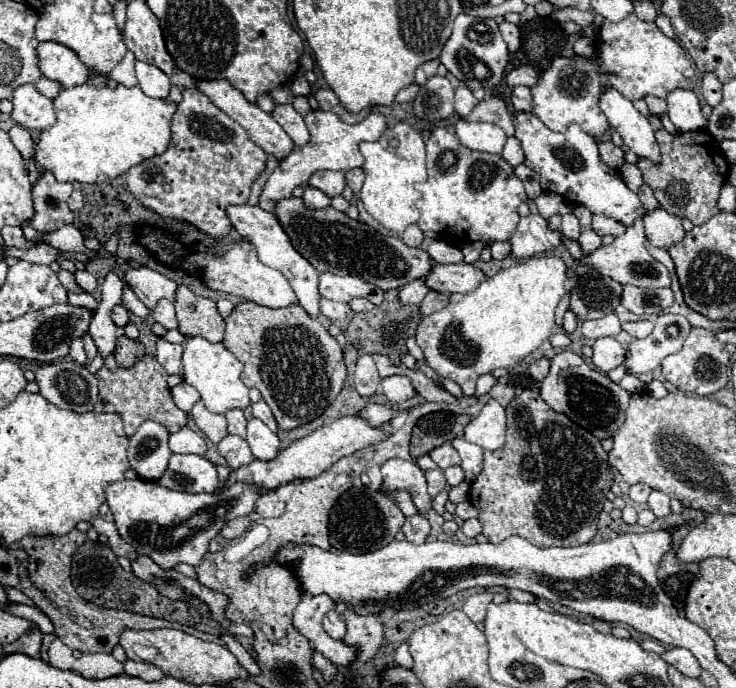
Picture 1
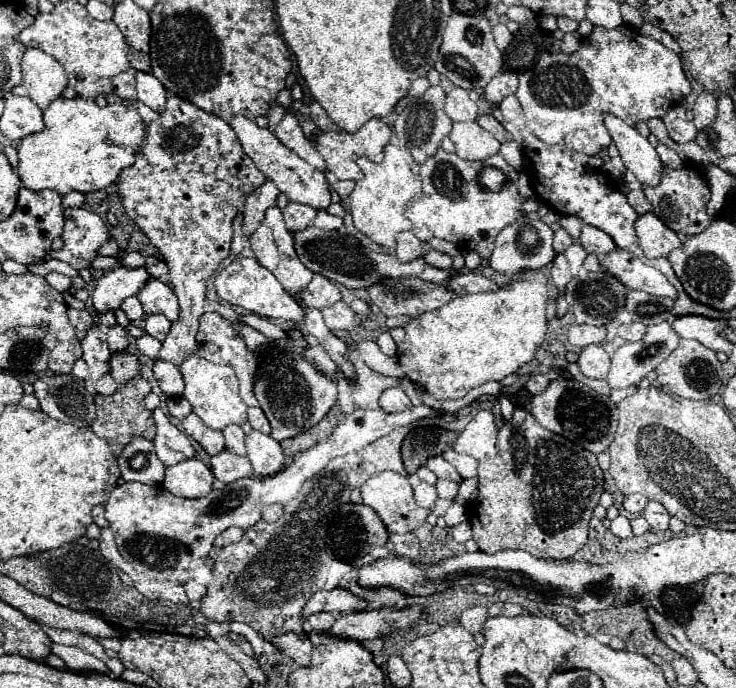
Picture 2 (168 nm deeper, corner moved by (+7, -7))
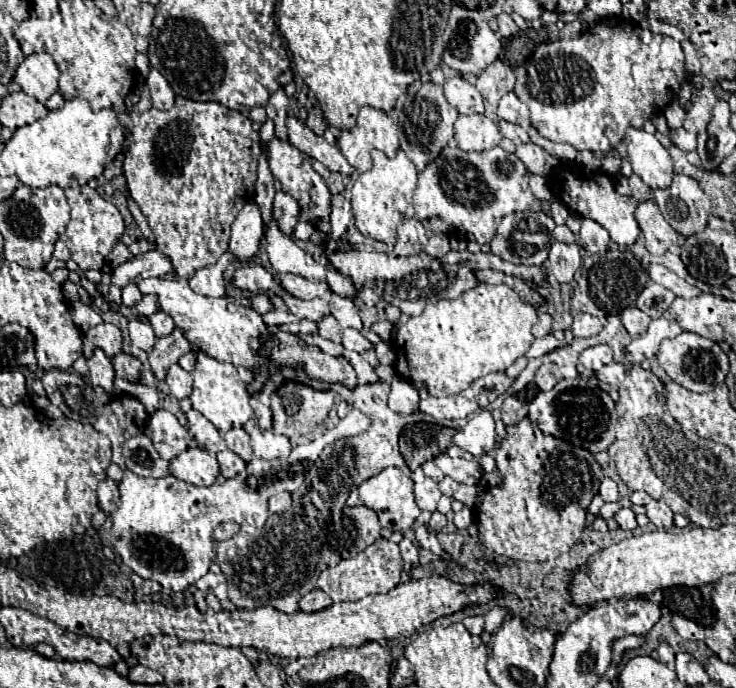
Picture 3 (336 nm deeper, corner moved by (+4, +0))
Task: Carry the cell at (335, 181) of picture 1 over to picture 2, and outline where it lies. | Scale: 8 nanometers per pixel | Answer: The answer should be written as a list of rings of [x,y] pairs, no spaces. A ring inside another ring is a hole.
[[[236,115],[230,121],[230,127],[236,131],[244,153],[256,163],[256,167],[270,179],[276,183],[276,187],[290,199],[296,203],[304,203],[310,205],[314,209],[326,209],[332,199],[330,199],[330,183],[324,175],[324,171],[308,165],[304,159],[300,159],[296,153],[292,153],[268,127],[260,127],[256,125],[256,121],[244,117],[244,115]]]

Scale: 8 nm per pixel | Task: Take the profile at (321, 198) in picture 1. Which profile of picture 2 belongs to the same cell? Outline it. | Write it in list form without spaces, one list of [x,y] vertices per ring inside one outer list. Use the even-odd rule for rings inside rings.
[[[290,201],[286,207],[284,207],[284,219],[286,219],[286,225],[290,231],[300,231],[300,229],[306,229],[314,223],[314,217],[316,217],[316,209],[310,207],[310,205],[302,205],[302,203],[294,203]]]

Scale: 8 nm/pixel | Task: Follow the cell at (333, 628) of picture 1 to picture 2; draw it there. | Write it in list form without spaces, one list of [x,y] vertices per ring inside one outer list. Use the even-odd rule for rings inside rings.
[[[316,613],[304,621],[306,633],[328,633],[334,625],[334,617],[330,613]]]

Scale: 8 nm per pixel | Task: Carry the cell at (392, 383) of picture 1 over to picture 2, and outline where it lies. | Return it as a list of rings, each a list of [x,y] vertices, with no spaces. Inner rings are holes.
[[[390,387],[390,389],[386,389],[386,391],[382,393],[382,397],[380,397],[380,407],[382,407],[384,411],[388,411],[388,413],[404,411],[404,409],[408,409],[410,405],[412,405],[412,403],[410,403],[410,399],[406,397],[406,393],[404,393],[402,387]]]

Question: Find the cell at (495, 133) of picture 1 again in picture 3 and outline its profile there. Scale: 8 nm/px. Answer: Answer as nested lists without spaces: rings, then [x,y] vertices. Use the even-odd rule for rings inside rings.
[[[485,114],[459,116],[455,122],[455,140],[465,152],[483,152],[501,142],[497,124]]]

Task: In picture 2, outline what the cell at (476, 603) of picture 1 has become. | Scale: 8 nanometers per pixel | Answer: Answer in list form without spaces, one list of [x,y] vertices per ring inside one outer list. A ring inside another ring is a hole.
[[[470,607],[470,609],[466,609],[466,611],[460,615],[458,623],[474,637],[475,634],[482,633],[484,623],[486,623],[488,617],[490,617],[490,615],[488,615],[486,607]]]

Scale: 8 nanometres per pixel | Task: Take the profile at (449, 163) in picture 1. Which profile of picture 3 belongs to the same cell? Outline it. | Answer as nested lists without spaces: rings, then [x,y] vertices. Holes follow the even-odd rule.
[[[501,146],[485,152],[465,152],[461,148],[443,148],[419,174],[415,190],[415,218],[435,234],[453,234],[473,238],[477,244],[489,244],[505,214],[541,210],[541,202],[529,190],[529,174],[523,162]]]

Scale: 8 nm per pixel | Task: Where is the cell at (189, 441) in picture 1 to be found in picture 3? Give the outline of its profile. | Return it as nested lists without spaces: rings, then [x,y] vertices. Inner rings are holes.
[[[157,410],[149,416],[145,434],[153,440],[153,446],[157,448],[163,460],[179,456],[183,450],[187,450],[191,442],[189,430],[181,426],[179,420],[167,410]]]

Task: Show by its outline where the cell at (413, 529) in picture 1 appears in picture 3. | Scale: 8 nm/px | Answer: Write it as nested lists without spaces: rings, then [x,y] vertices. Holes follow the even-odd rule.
[[[403,534],[403,540],[399,542],[399,550],[401,550],[401,558],[403,558],[403,562],[405,562],[405,572],[409,572],[413,566],[417,566],[419,546],[413,542],[411,536]]]

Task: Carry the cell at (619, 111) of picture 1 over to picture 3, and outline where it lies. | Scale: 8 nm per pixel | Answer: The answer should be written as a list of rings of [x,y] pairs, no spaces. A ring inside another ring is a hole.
[[[629,126],[623,142],[627,146],[627,158],[633,166],[633,174],[637,174],[653,190],[667,188],[671,184],[673,160],[655,134]]]

